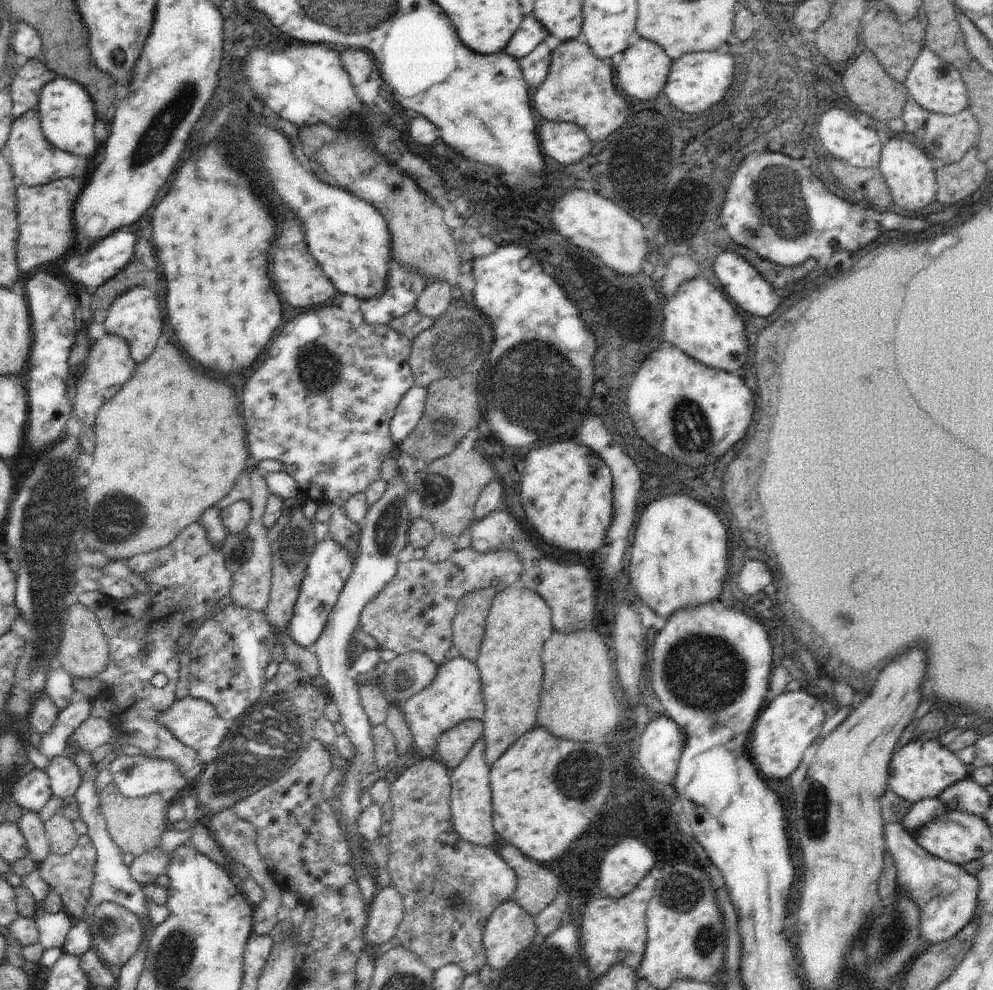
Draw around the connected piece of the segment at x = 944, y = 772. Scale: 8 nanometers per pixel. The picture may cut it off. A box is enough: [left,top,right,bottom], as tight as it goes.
[888,737,970,804]

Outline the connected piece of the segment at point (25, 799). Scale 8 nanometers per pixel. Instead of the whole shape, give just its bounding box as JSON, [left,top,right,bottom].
[11,769,51,813]

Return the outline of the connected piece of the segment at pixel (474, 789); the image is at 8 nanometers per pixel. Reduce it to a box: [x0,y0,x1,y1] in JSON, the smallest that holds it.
[451,736,494,846]

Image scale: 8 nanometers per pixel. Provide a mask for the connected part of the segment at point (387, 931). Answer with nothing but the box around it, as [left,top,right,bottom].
[363,885,404,950]

